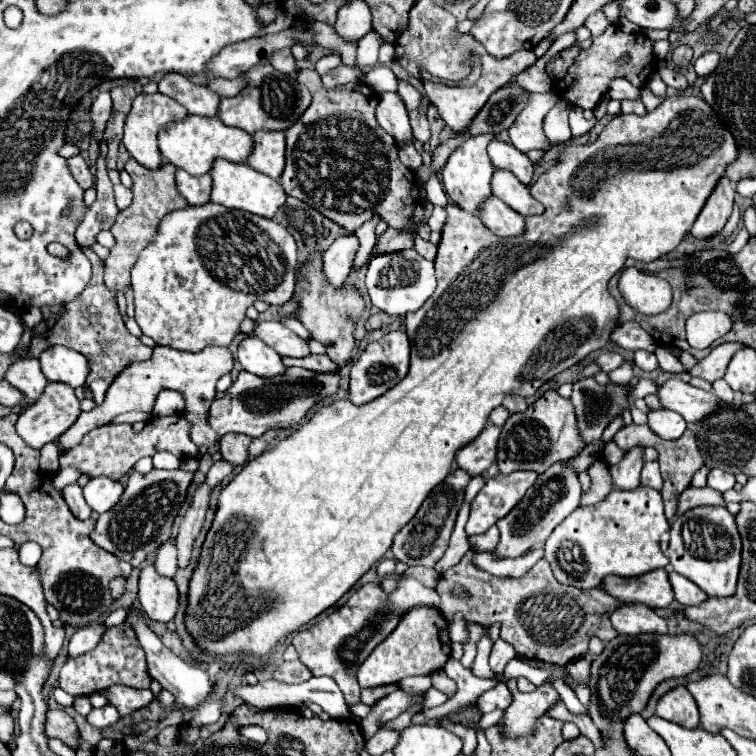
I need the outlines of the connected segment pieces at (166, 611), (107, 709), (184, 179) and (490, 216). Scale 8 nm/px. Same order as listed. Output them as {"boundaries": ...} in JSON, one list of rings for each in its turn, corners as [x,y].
{"boundaries":[[[[147,566],[139,576],[139,602],[151,620],[167,624],[179,610],[177,584],[159,576],[153,566]]],[[[107,704],[107,706],[99,708],[99,710],[93,708],[91,714],[87,716],[87,720],[89,720],[93,726],[97,726],[97,728],[107,728],[107,726],[113,726],[115,722],[119,722],[119,720],[121,720],[121,714],[117,712],[115,706]]],[[[177,170],[175,182],[177,182],[177,190],[185,196],[185,200],[191,206],[203,206],[211,200],[211,176],[209,174],[191,176],[183,170]]],[[[491,196],[481,204],[479,218],[497,236],[521,236],[525,228],[525,218],[501,202],[497,196]]]]}

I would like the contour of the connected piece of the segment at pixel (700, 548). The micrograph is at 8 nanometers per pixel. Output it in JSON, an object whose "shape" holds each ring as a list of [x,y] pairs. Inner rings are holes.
{"shape":[[[703,506],[677,516],[671,526],[671,540],[667,548],[671,568],[695,582],[707,596],[727,598],[735,594],[741,568],[741,536],[737,532],[735,516],[725,506]]]}

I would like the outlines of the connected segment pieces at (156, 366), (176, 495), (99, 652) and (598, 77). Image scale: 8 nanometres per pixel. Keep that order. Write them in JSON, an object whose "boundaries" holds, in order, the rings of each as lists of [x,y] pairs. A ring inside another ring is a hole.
{"boundaries":[[[[155,346],[153,356],[145,362],[135,362],[129,368],[125,368],[115,382],[111,384],[111,388],[107,390],[105,402],[95,406],[91,412],[81,412],[79,420],[69,428],[69,432],[65,432],[57,444],[61,444],[63,448],[75,448],[81,438],[103,426],[109,424],[115,416],[129,412],[129,410],[141,410],[141,412],[152,412],[155,404],[155,398],[161,390],[177,390],[185,399],[185,410],[183,416],[191,422],[191,440],[201,446],[213,446],[219,436],[211,430],[211,426],[207,423],[208,411],[211,403],[215,399],[217,390],[215,384],[223,374],[229,374],[233,370],[233,354],[229,348],[223,346],[211,346],[205,348],[201,352],[181,352],[181,350],[173,350],[169,346]]],[[[181,468],[151,470],[149,474],[131,472],[127,488],[119,498],[119,504],[115,504],[111,512],[105,512],[97,518],[97,528],[93,528],[91,532],[91,540],[99,548],[105,548],[107,552],[115,554],[125,562],[131,562],[137,568],[151,552],[155,552],[161,542],[167,542],[171,538],[171,524],[185,500],[191,480],[193,474]]],[[[129,622],[111,626],[95,650],[75,656],[75,658],[67,656],[67,662],[63,664],[61,674],[59,674],[59,688],[69,692],[71,696],[91,696],[115,684],[123,684],[129,688],[149,688],[151,686],[145,652],[135,636],[135,628]]],[[[611,24],[601,36],[591,38],[589,48],[583,48],[573,58],[573,64],[567,68],[565,78],[555,82],[557,84],[555,92],[563,100],[573,102],[573,106],[579,106],[583,110],[593,110],[605,98],[613,78],[617,78],[617,76],[627,78],[633,86],[641,88],[653,70],[655,70],[655,56],[653,56],[651,40],[641,32],[625,34],[625,32],[621,32],[619,24]],[[621,56],[627,56],[627,62],[619,62]]]]}

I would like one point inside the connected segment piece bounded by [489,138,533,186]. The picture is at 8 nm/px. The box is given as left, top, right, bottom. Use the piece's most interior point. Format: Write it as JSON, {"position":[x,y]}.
{"position":[504,157]}

